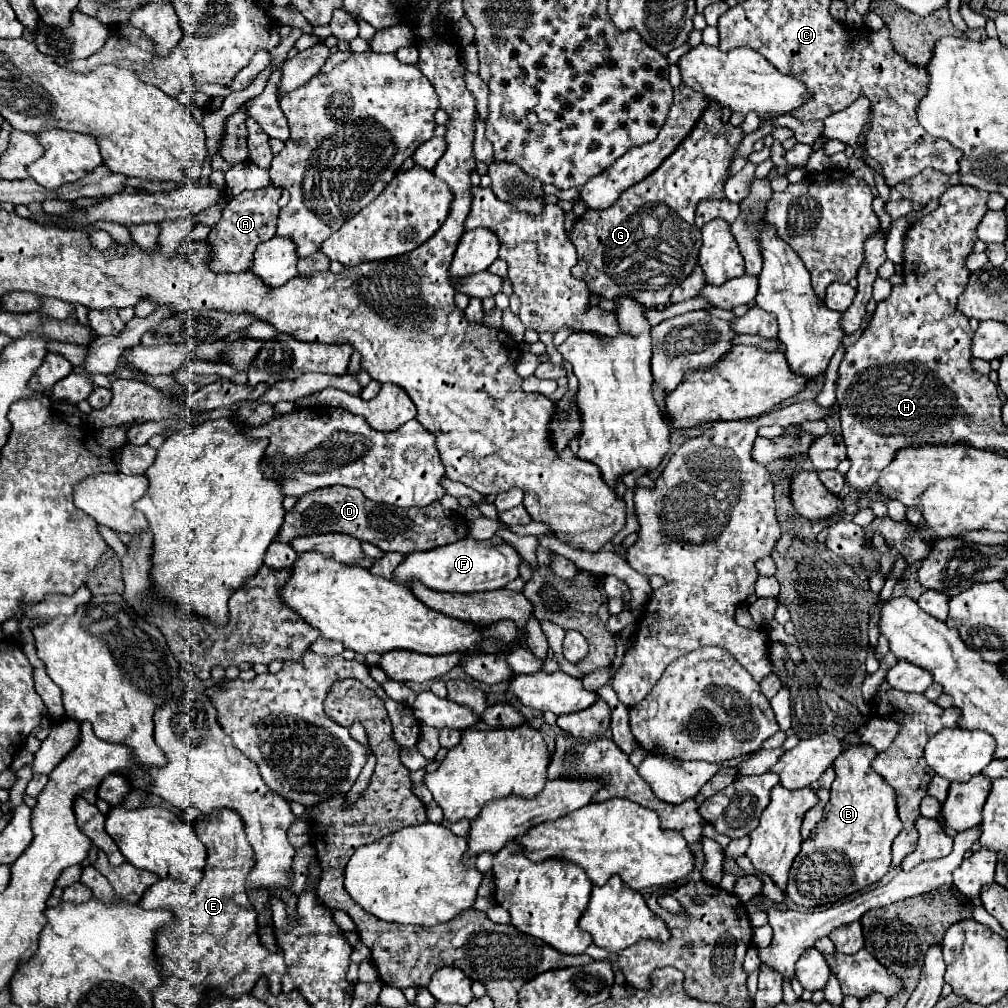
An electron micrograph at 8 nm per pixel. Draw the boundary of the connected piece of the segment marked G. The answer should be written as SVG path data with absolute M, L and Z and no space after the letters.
M710 102L708 122L696 122L694 130L678 144L662 166L648 178L624 190L606 210L586 210L568 234L578 250L574 276L606 300L616 296L638 298L646 308L668 304L672 290L698 262L700 228L694 226L696 204L704 198L724 198L724 182L736 146L744 138L740 126L720 122L720 106Z

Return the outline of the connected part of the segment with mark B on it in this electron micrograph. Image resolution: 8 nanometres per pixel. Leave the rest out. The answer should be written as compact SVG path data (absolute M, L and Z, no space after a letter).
M846 746L836 758L836 780L832 782L824 820L812 830L788 874L786 894L794 904L804 908L834 904L878 882L890 870L890 848L902 830L902 822L898 818L894 790L872 770L876 756L878 752L870 750L870 746Z

